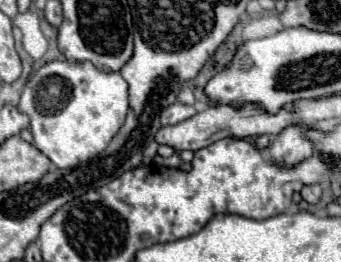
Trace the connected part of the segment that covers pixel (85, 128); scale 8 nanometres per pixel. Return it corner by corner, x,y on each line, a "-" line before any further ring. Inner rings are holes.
46,62
36,70
24,86
18,110
30,116
34,146
46,154
54,166
72,168
90,158
98,156
120,130
128,112
128,84
118,72
100,72
94,64
88,62

